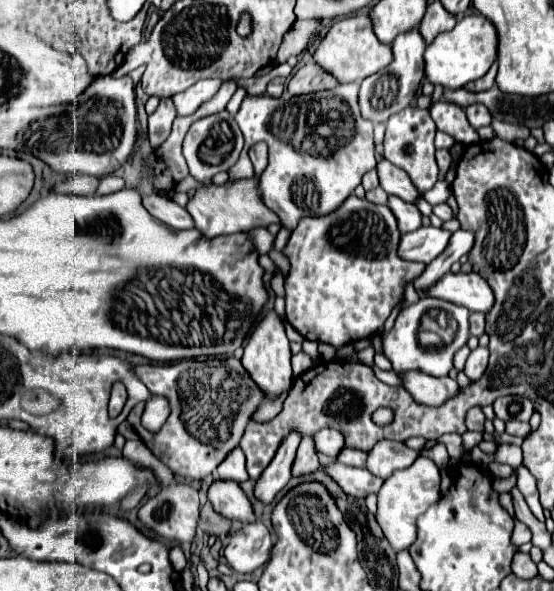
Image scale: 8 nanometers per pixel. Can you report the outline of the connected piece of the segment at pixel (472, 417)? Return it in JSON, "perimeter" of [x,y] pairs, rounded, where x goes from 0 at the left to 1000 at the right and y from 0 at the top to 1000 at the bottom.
{"perimeter":[[[852,690],[841,704],[841,721],[852,731],[874,731],[874,714],[877,714],[877,704],[874,704],[870,690]]]}

